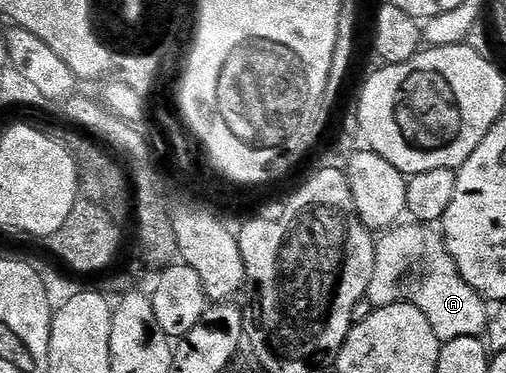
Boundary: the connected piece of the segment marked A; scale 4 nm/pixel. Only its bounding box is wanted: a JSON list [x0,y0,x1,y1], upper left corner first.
[365,223,489,343]

